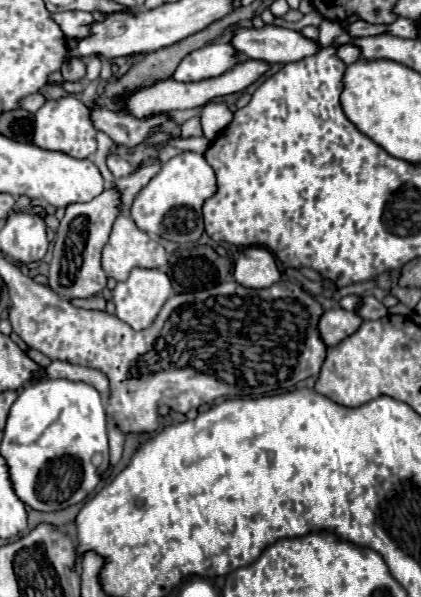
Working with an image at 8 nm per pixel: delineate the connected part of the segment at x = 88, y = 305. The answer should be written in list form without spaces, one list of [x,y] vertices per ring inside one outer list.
[[[101,294],[89,298],[89,300],[73,300],[75,306],[85,308],[85,310],[105,310],[105,298]]]

